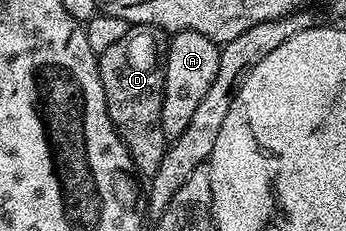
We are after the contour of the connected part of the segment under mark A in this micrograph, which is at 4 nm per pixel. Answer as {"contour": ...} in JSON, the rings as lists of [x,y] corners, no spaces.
{"contour":[[[191,29],[175,32],[170,46],[164,49],[164,68],[162,70],[162,126],[164,135],[173,139],[181,135],[188,127],[196,107],[208,95],[212,79],[220,67],[220,49],[212,39],[200,35]]]}

